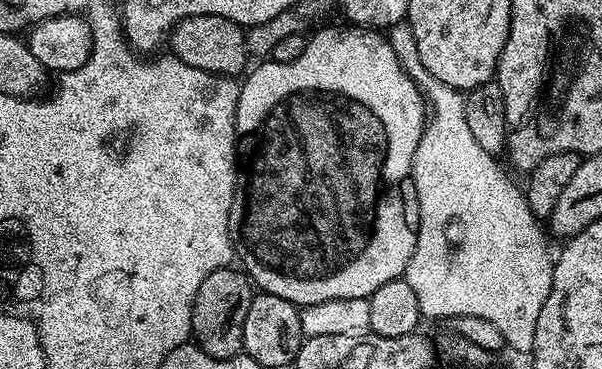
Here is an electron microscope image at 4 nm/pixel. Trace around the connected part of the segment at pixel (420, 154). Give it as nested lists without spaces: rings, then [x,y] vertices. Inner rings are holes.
[[[406,19],[398,21],[397,24],[388,27],[387,39],[390,47],[393,48],[393,52],[396,52],[406,74],[418,85],[430,112],[427,125],[423,127],[422,138],[414,152],[414,164],[411,166],[411,185],[413,184],[415,188],[419,208],[419,222],[417,221],[416,229],[418,244],[415,245],[413,256],[410,257],[409,264],[406,266],[404,281],[416,293],[419,311],[426,319],[429,317],[444,320],[449,317],[478,316],[478,318],[492,322],[501,331],[505,343],[510,349],[530,353],[534,349],[537,318],[541,314],[541,308],[544,307],[545,300],[548,299],[549,292],[552,291],[553,272],[555,271],[554,255],[550,254],[545,246],[545,238],[542,232],[539,231],[537,226],[539,224],[535,214],[528,206],[524,191],[520,187],[518,189],[501,170],[494,155],[487,153],[485,148],[481,148],[481,144],[478,144],[477,140],[474,139],[473,132],[470,131],[469,124],[466,123],[464,102],[466,95],[451,85],[442,83],[421,63],[421,56],[417,52],[417,40],[414,39],[412,25]]]

